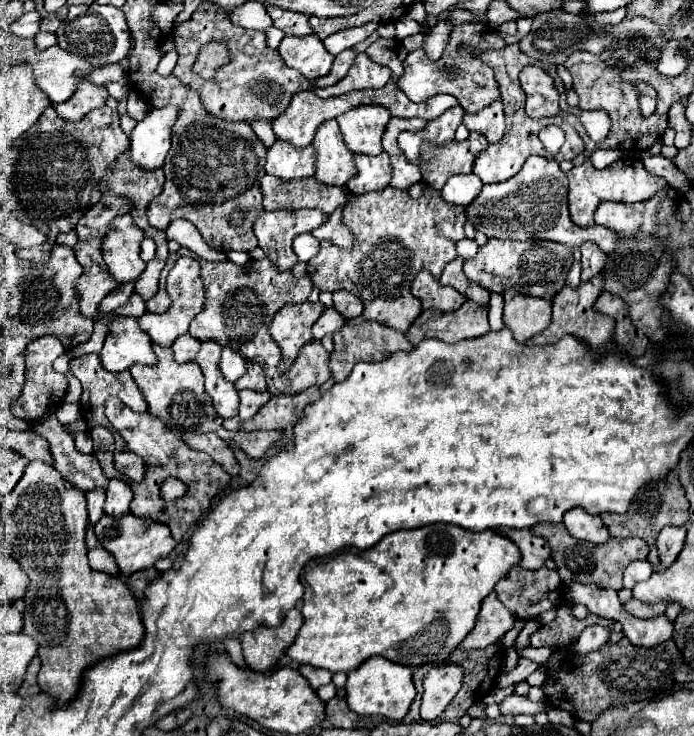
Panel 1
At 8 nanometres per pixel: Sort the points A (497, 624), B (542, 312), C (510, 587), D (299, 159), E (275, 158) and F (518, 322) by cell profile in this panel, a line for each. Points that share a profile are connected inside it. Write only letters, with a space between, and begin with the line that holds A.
A
B F
C
D E

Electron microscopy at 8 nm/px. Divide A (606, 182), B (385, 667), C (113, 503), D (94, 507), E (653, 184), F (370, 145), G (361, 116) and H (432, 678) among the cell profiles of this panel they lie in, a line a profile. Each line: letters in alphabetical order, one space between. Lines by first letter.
A E
B
C
D
F G
H

